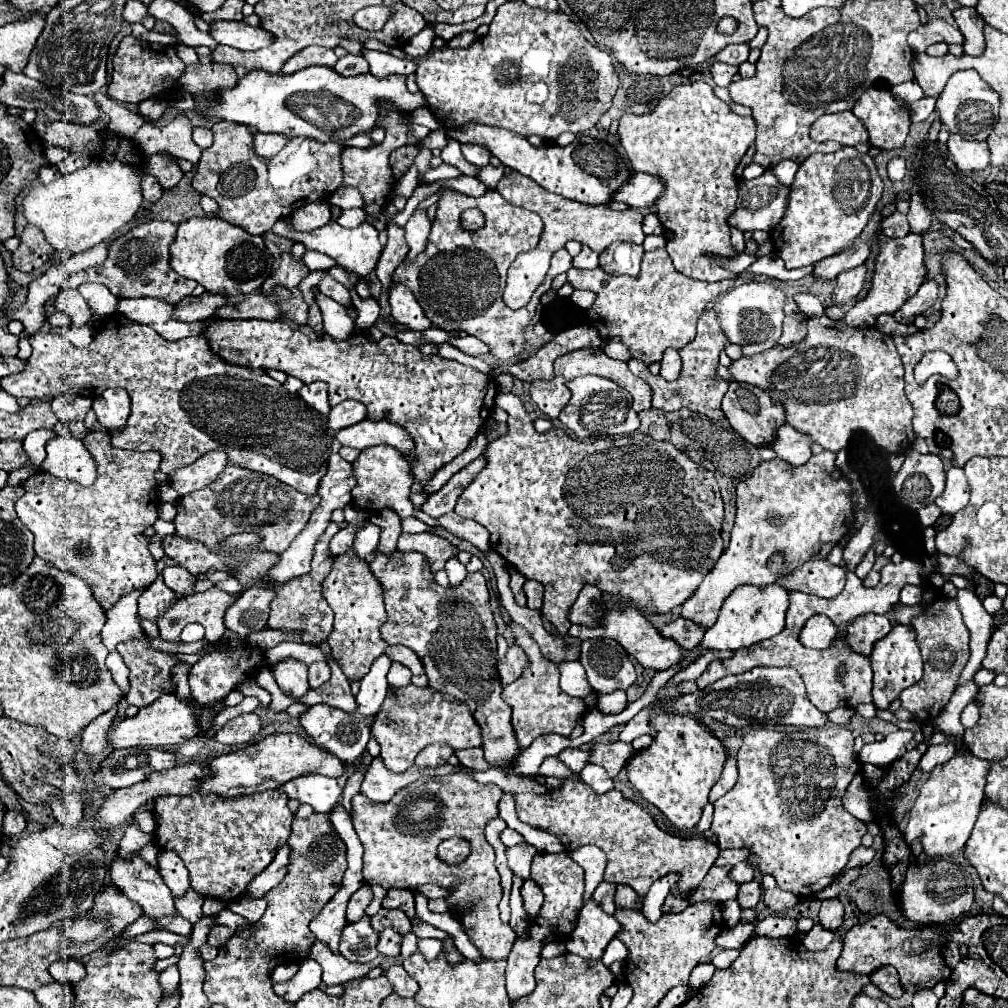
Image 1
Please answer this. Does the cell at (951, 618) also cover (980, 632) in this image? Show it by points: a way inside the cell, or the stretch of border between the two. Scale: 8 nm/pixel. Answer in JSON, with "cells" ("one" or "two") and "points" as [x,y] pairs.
{"cells":"two","points":[[956,599],[959,610],[963,615],[965,626],[970,632],[970,658],[965,669],[962,669],[958,685]]}

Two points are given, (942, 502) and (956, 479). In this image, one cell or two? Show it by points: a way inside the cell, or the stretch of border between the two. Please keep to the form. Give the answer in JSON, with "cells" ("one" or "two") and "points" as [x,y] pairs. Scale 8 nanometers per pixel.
{"cells":"one","points":[[954,494]]}

